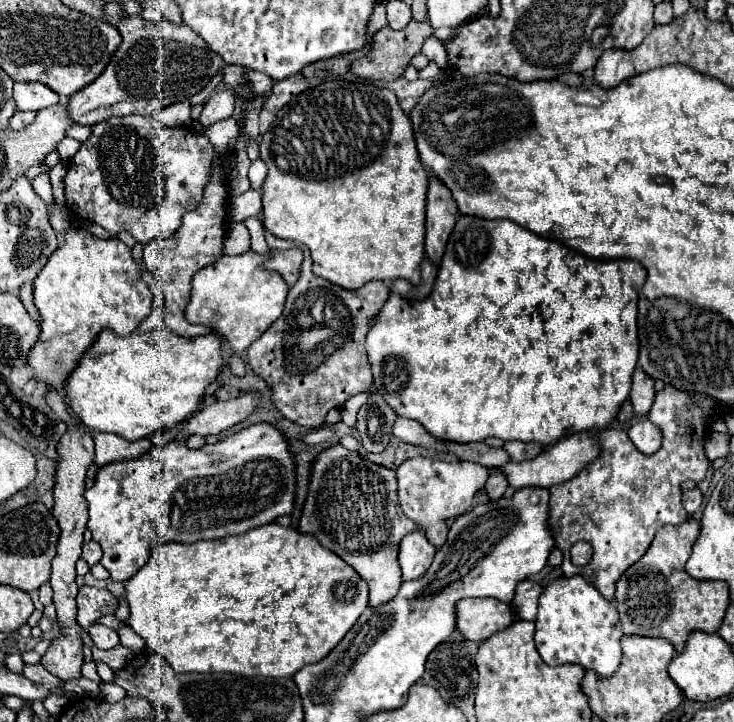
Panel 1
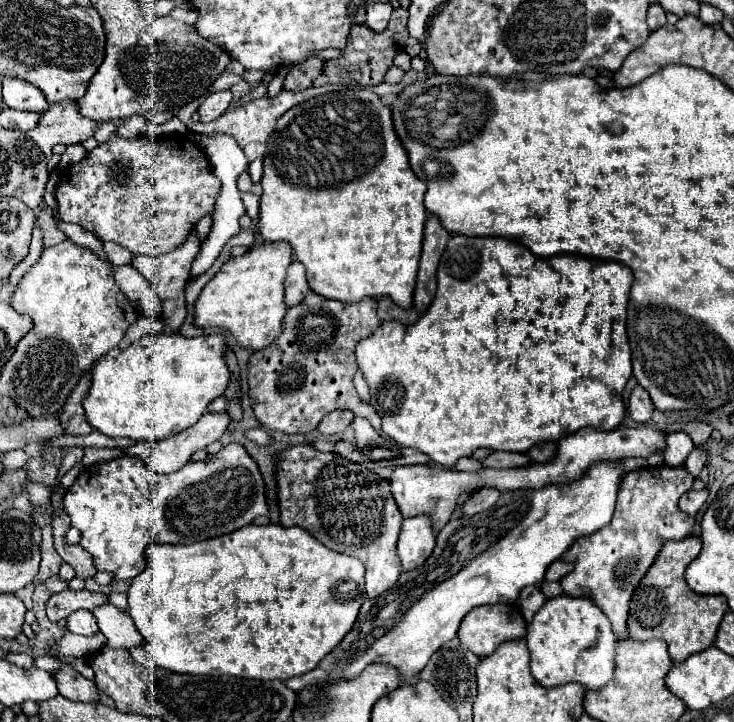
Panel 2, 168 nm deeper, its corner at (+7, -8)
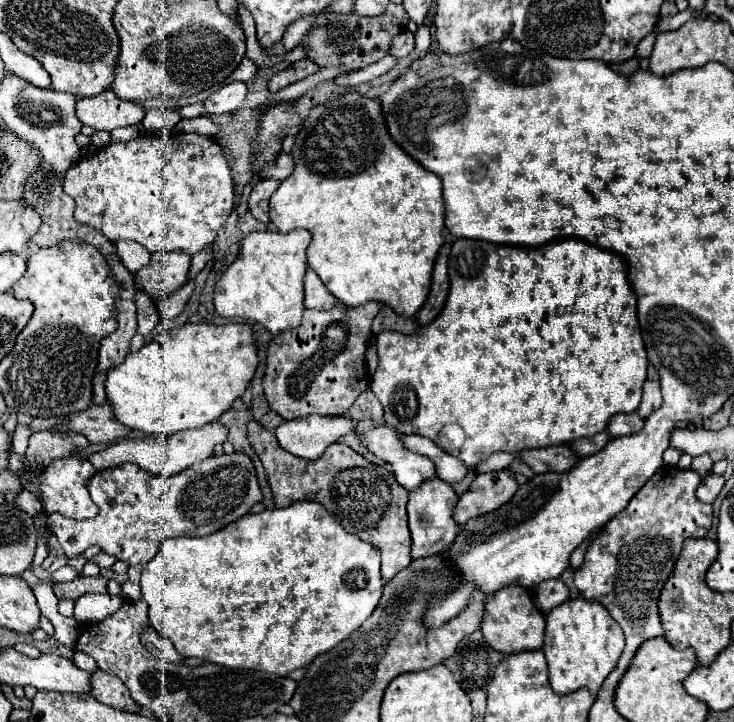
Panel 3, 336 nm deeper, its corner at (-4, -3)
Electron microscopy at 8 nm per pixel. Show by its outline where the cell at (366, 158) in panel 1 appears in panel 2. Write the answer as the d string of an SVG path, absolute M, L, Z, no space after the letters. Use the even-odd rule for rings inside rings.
M346 88L338 92L328 92L320 94L312 100L306 100L304 104L298 104L284 112L280 120L276 122L274 134L266 142L266 154L264 154L264 174L262 174L262 198L260 198L260 216L258 216L258 230L264 242L280 242L286 240L294 254L296 260L300 260L306 266L306 278L310 288L332 300L340 302L358 302L366 296L380 298L380 296L390 296L396 304L402 308L412 306L412 294L414 294L414 284L416 284L416 272L418 272L420 261L420 250L422 250L422 232L424 232L424 222L428 218L426 206L424 206L424 182L416 178L408 164L406 150L402 148L400 140L396 138L394 122L392 122L392 110L380 102L380 96L374 94L370 88Z

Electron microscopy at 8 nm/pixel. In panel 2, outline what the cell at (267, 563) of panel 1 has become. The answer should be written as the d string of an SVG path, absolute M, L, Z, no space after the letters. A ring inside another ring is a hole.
M250 524L228 536L190 546L150 544L146 560L146 568L130 584L128 614L154 662L178 674L226 674L282 682L300 676L336 648L366 600L360 560L322 548L302 528Z

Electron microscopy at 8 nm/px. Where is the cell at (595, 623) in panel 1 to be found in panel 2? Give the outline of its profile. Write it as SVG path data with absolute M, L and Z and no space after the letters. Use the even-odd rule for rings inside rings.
M556 596L536 612L526 634L530 650L532 676L542 686L560 686L566 682L580 682L586 690L602 688L614 676L616 634L610 620L588 598Z

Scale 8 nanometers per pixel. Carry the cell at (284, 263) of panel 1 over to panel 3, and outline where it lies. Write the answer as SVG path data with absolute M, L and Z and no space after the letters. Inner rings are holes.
M307 269L305 275L305 307L309 309L331 309L337 303L337 299L327 291L327 287L321 283L321 279L315 275L315 271Z

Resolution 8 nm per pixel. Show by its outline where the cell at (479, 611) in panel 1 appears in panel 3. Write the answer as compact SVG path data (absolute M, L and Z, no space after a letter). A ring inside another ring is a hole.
M511 585L497 591L485 605L485 619L481 623L481 631L485 641L499 653L521 653L521 651L535 651L543 647L545 639L545 615L539 613L535 607L531 593L523 587Z

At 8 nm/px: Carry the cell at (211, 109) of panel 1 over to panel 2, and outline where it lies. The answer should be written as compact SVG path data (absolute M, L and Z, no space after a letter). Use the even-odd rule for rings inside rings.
M222 90L222 92L210 94L210 96L202 102L202 106L198 108L200 122L212 122L212 120L216 120L218 116L222 116L222 114L228 110L230 102L232 102L230 90Z

